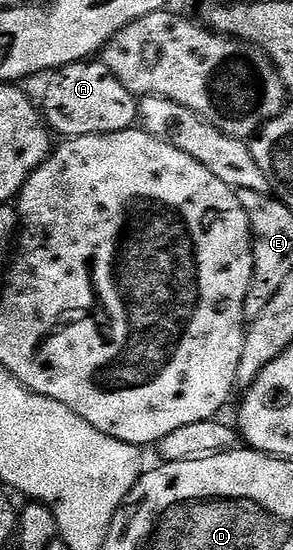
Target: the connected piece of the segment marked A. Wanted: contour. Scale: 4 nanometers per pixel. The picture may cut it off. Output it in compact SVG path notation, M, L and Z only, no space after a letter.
M83 61L62 67L49 76L46 96L40 99L40 110L46 126L62 137L79 139L89 135L107 135L131 130L139 122L139 100L101 61Z

